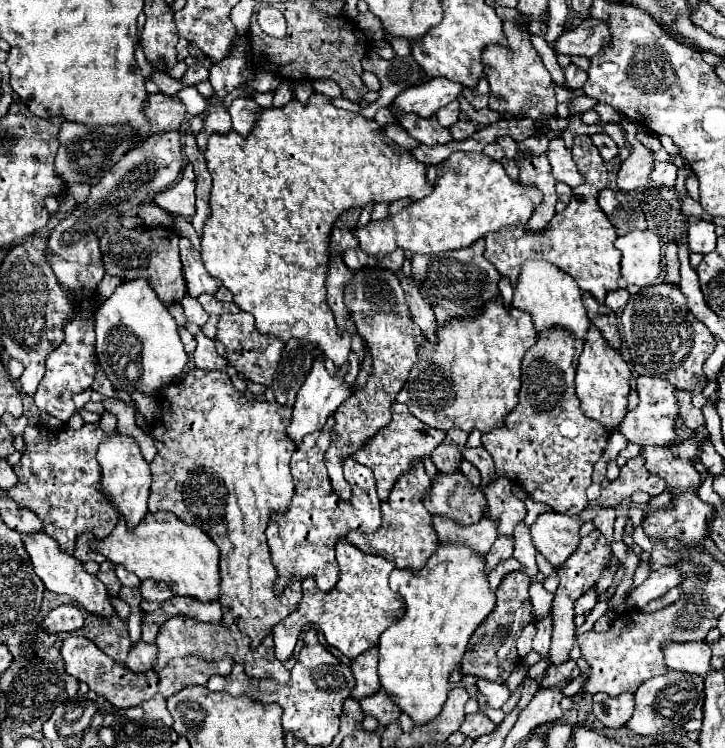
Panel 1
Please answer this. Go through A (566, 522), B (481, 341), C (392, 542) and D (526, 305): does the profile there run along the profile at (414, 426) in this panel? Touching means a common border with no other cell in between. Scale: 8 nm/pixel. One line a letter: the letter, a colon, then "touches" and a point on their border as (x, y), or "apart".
A: apart
B: touches (418, 418)
C: touches (399, 477)
D: apart

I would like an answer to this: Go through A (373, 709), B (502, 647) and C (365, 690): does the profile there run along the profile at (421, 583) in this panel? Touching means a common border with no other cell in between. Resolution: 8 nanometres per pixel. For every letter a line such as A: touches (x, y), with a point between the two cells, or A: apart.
A: touches (390, 700)
B: touches (477, 628)
C: touches (376, 668)

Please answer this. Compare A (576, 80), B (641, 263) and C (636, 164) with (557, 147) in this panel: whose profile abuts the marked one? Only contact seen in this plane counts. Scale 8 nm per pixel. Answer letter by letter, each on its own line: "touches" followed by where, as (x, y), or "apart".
A: apart
B: apart
C: apart

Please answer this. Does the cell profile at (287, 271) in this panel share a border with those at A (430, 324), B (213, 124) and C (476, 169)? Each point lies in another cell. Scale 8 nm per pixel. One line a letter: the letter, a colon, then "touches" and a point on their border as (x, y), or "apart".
A: apart
B: touches (214, 134)
C: touches (425, 196)

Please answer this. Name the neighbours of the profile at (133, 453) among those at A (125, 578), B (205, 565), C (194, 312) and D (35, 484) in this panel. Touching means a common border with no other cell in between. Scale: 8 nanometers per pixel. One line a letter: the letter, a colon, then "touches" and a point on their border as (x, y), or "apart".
A: apart
B: touches (136, 526)
C: apart
D: touches (100, 478)

